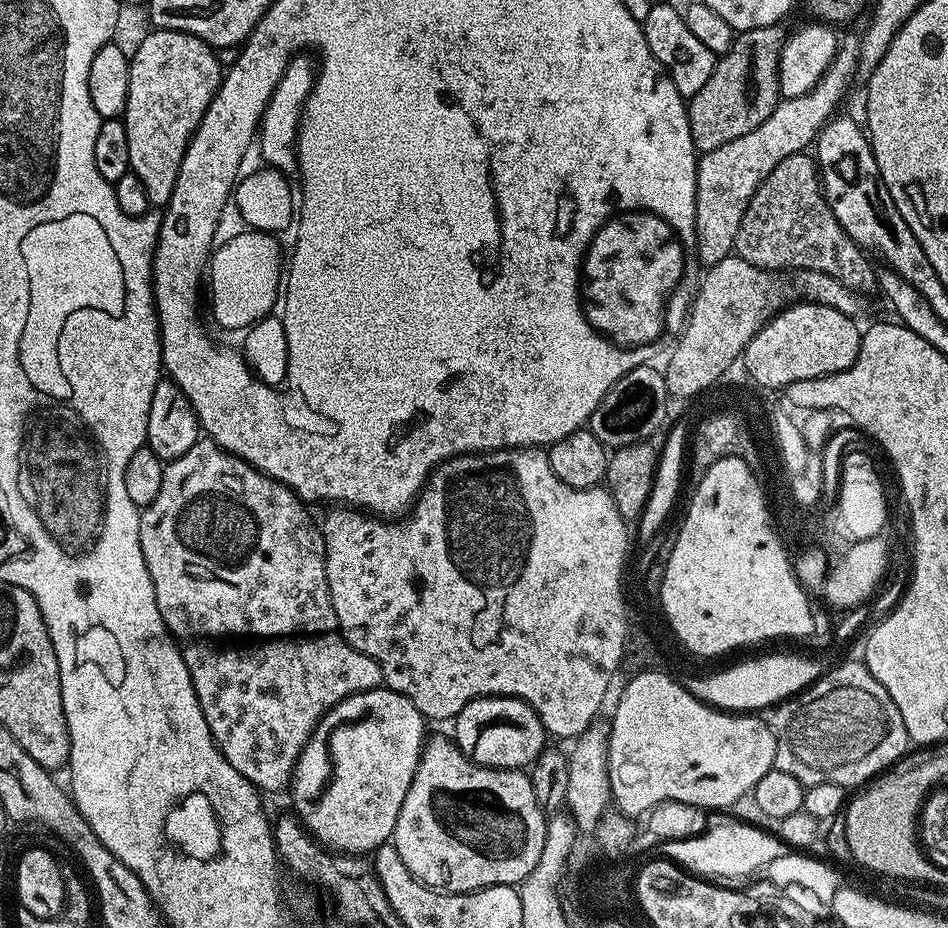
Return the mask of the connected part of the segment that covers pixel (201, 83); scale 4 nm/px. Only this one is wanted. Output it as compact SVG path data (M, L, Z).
M152 30L130 58L128 69L130 86L122 119L126 126L126 139L130 142L130 169L140 179L142 186L146 186L149 205L164 206L167 205L170 194L174 194L174 182L178 178L188 143L220 88L222 67L212 45L202 38L185 32Z

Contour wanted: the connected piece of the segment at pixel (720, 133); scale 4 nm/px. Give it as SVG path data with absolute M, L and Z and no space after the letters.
M780 26L755 28L739 33L733 39L730 50L717 59L714 74L698 94L687 101L690 134L694 138L697 153L718 150L742 134L750 134L776 109L780 95L780 51L786 39Z

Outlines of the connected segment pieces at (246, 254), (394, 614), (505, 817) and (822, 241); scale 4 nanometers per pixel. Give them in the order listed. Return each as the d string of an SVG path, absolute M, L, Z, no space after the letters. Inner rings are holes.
M246 234L236 238L230 246L218 252L212 264L212 298L214 304L208 309L209 315L219 325L218 328L223 331L236 324L250 322L258 318L262 312L266 312L274 300L274 288L278 282L278 248L274 240L260 236L260 234Z
M500 448L497 452L465 452L440 464L428 477L416 503L399 522L377 518L347 506L336 506L331 510L333 512L322 520L322 531L330 602L334 606L340 632L346 642L354 646L354 650L378 662L386 687L391 692L410 698L410 702L414 702L414 706L424 715L425 721L455 721L462 706L479 696L513 696L525 700L540 716L549 737L577 738L599 717L596 715L608 696L612 675L621 667L624 639L630 623L630 616L624 613L624 592L620 589L628 550L629 525L622 514L618 514L618 506L614 506L614 498L607 487L566 486L566 482L554 474L547 451L543 448Z
M436 736L427 741L424 751L420 754L418 770L414 774L414 782L410 782L410 790L406 794L406 802L402 802L402 810L398 810L398 822L392 831L391 844L398 850L398 858L406 862L406 870L414 874L428 888L435 888L437 892L476 892L479 888L489 888L499 884L519 886L523 880L538 866L538 858L542 858L542 846L546 842L546 813L540 807L538 798L534 798L534 786L531 775L518 768L487 768L476 764L462 754L455 739Z
M807 151L782 158L758 186L754 198L750 198L750 206L746 206L746 214L742 214L734 252L759 268L818 270L855 292L872 294L878 288L878 272L872 269L873 261L838 226L838 218L834 218L824 200L816 161Z

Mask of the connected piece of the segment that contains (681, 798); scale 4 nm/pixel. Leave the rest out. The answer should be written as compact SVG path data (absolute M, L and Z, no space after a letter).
M637 672L631 677L632 681L625 686L620 692L620 697L616 700L616 709L612 712L612 720L608 724L608 774L609 774L609 790L611 799L614 801L615 807L619 809L623 815L629 818L640 816L643 809L654 805L655 801L663 801L673 799L674 802L681 804L689 801L692 805L702 806L709 810L715 808L728 808L731 804L736 804L740 799L747 797L755 788L756 784L762 778L762 774L766 774L776 763L776 733L771 727L768 728L759 720L756 714L733 714L731 711L723 711L712 707L699 700L694 694L683 687L679 682L673 680L666 673L656 672Z

